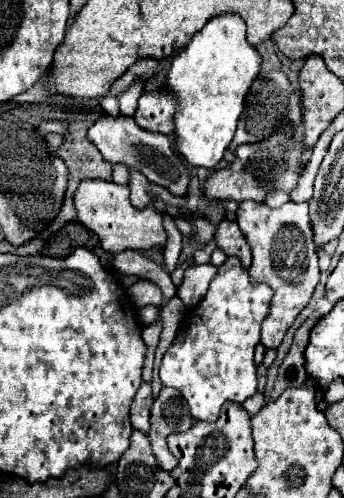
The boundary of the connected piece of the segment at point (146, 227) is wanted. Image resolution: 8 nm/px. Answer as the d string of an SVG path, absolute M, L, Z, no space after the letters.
M85 180L79 184L75 194L75 210L79 222L99 236L103 250L117 254L127 248L131 250L149 250L167 244L167 232L163 228L163 214L155 210L153 204L139 210L133 208L129 200L129 188L117 186L113 182L103 180Z

